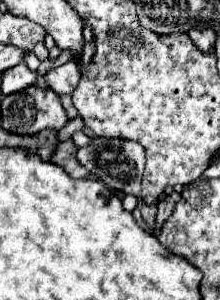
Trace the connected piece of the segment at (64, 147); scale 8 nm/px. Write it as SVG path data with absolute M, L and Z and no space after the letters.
M63 141L57 145L57 151L53 155L53 163L61 165L69 175L83 179L83 177L89 177L91 173L85 171L85 167L81 167L81 163L77 161L77 157L75 157L77 151L79 151L79 147L73 141Z

